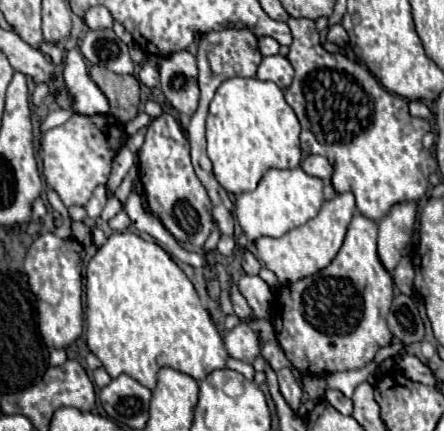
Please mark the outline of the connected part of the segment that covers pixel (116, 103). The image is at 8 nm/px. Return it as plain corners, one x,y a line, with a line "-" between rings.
93,65
91,79
105,93
111,105
111,115
115,115
121,123
127,123
139,113
139,81
133,75
117,75
107,67

